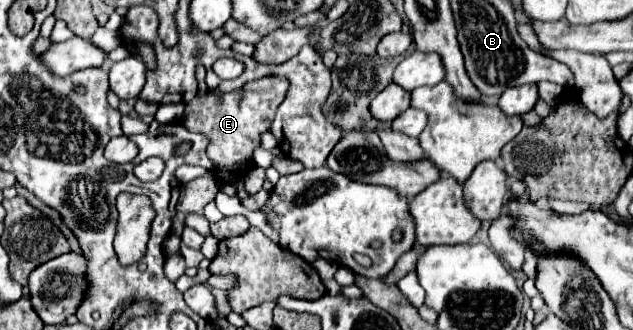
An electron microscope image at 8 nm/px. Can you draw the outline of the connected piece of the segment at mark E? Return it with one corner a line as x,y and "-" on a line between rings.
265,76
265,78
259,78
259,80
247,82
241,90
229,92
229,94
211,94
211,92
197,94
191,102
185,104
181,124
187,130
205,134
209,138
207,154
211,156
213,162
217,162
217,170
211,170
203,178
195,178
195,180
191,180
183,186
181,198
179,198
179,204
177,204
177,216
173,220
173,232
175,234
181,234
181,230
185,226
185,216
189,212
203,214
205,204
215,198
215,194
219,192
219,188
223,184
231,182
233,178
237,178
241,174
245,176
249,170
255,168
255,164
249,164
241,172
235,170
245,158
249,158
249,162
253,162
253,148
257,144
261,144
261,134
269,130
269,126
275,118
275,110
285,100
287,90
289,90
287,78

